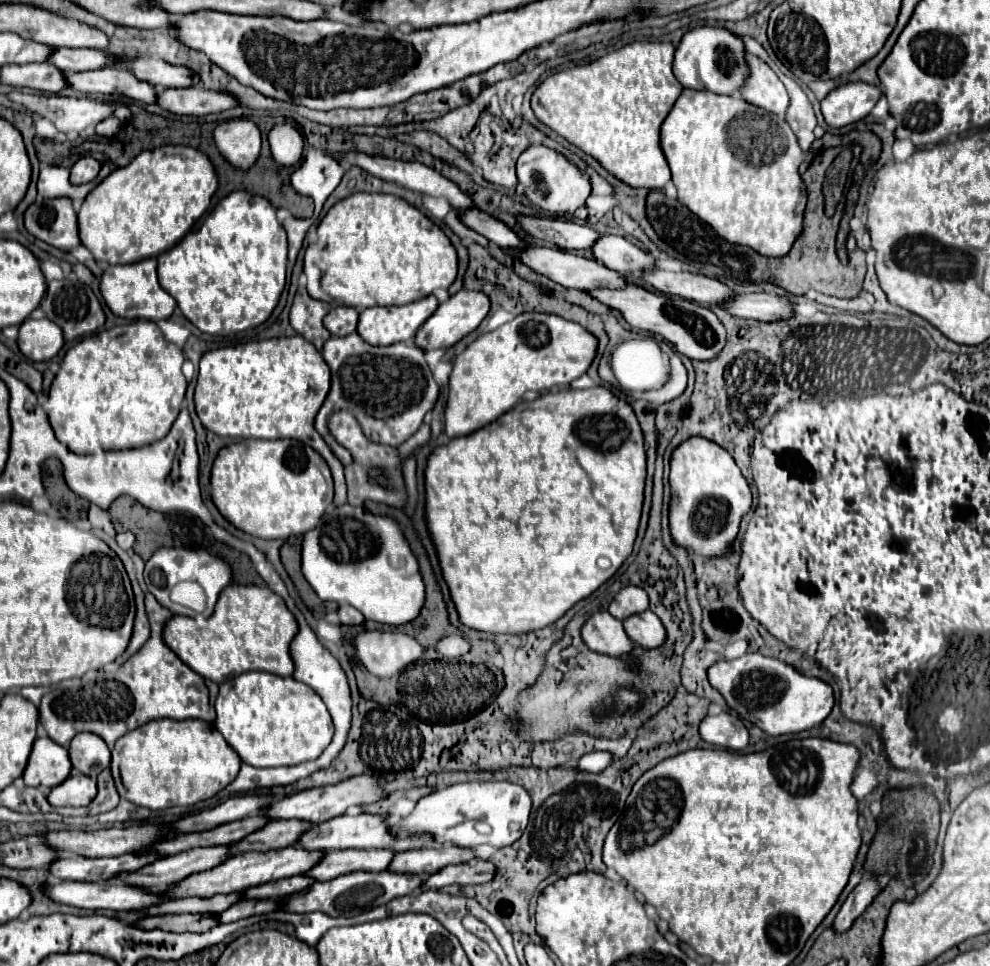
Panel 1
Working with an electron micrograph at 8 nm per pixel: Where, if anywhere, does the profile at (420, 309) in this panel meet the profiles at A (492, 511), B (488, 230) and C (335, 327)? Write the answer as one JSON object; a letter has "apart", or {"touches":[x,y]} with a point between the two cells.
{"A":"apart","B":"apart","C":{"touches":[357,321]}}

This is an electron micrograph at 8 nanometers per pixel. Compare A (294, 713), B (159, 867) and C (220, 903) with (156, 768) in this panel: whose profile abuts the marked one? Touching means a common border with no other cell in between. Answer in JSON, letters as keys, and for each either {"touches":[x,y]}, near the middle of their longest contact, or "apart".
{"A":{"touches":[228,742]},"B":"apart","C":"apart"}

